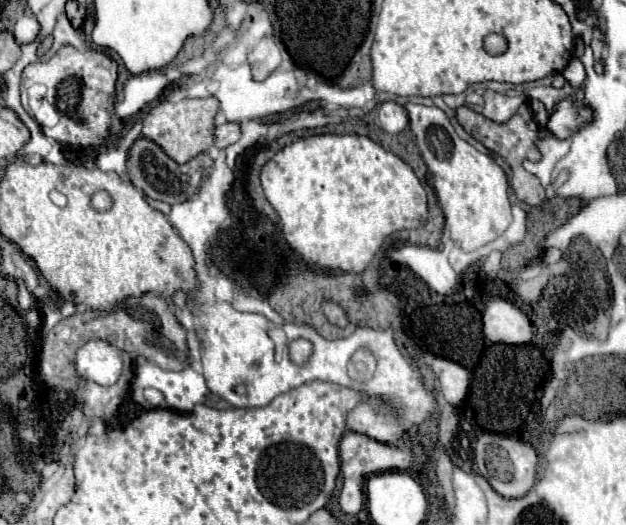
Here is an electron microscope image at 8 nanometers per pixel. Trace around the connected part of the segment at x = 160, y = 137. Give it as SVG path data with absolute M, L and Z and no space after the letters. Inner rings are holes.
M208 97L208 99L182 99L178 103L158 101L142 117L140 135L144 139L150 139L152 143L156 143L170 159L174 159L176 163L182 165L212 147L216 113L218 113L218 101L212 97Z

